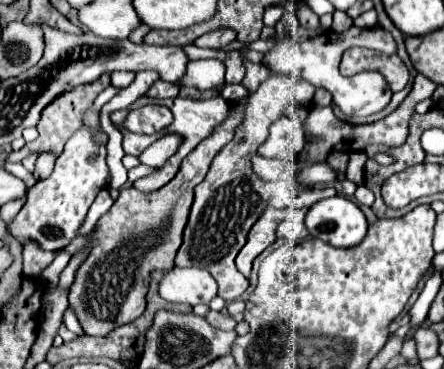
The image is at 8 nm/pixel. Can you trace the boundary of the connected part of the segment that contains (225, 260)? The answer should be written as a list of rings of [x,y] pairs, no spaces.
[[[270,75],[248,99],[246,117],[236,127],[234,139],[214,157],[206,179],[194,191],[194,203],[184,229],[184,243],[176,255],[178,267],[202,267],[218,281],[218,295],[226,303],[238,299],[248,289],[248,279],[236,269],[234,259],[246,243],[250,227],[258,221],[272,199],[272,183],[260,179],[252,169],[252,157],[268,139],[268,127],[284,113],[292,101],[312,101],[314,85],[292,75]]]

